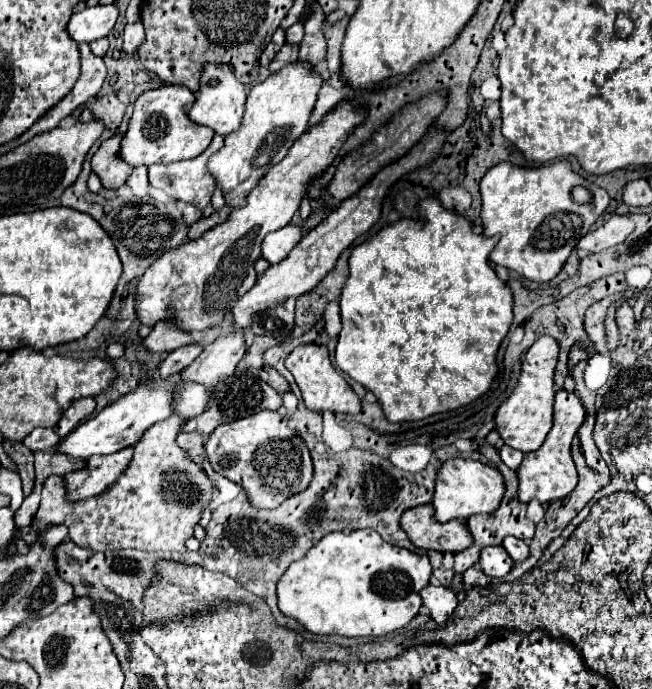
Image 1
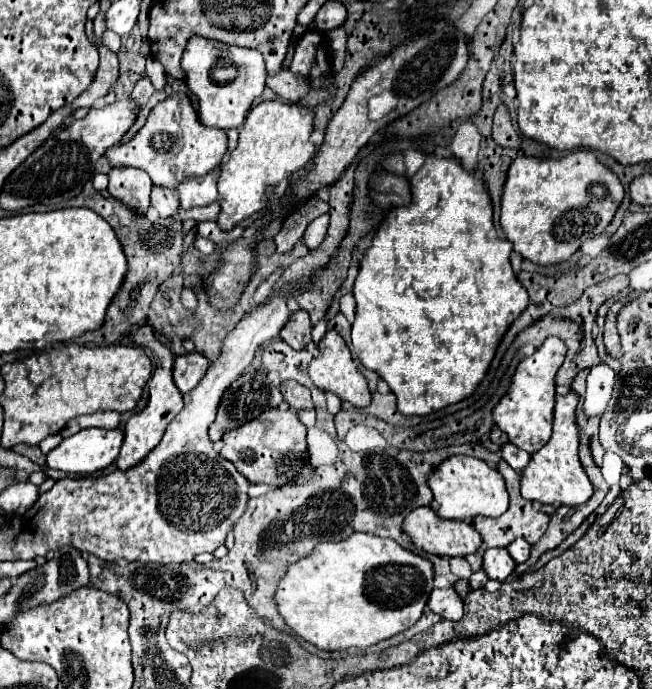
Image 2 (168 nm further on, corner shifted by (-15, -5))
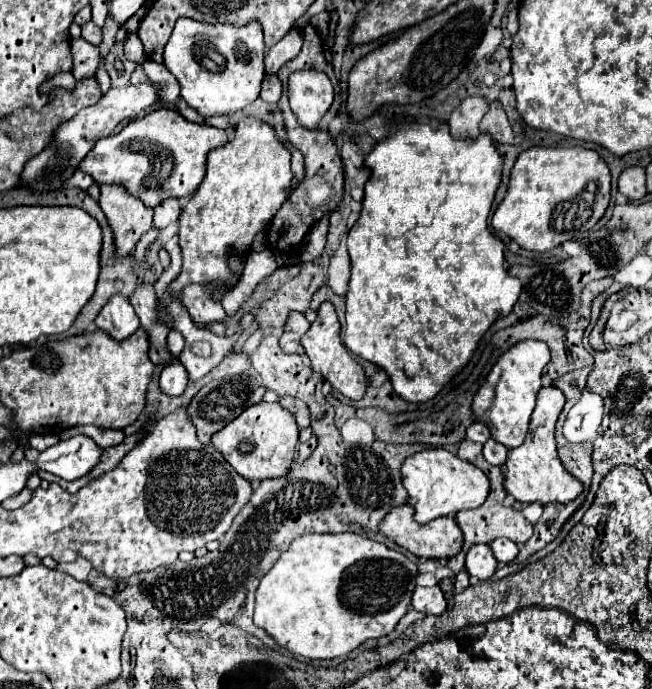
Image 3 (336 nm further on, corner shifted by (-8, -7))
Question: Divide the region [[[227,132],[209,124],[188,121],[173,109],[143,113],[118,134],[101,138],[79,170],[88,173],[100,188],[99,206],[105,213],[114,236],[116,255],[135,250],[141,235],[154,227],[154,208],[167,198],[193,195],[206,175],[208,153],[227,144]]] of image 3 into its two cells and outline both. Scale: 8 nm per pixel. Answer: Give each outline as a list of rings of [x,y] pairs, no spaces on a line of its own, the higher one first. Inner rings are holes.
[[[160,108],[130,120],[118,134],[99,139],[79,163],[79,170],[91,175],[97,185],[122,184],[147,207],[155,208],[167,198],[192,196],[205,178],[208,153],[228,140],[227,132],[219,128],[188,121],[179,111]]]
[[[122,184],[98,186],[101,192],[99,206],[113,231],[116,255],[130,254],[141,235],[154,227],[154,208],[147,207]]]

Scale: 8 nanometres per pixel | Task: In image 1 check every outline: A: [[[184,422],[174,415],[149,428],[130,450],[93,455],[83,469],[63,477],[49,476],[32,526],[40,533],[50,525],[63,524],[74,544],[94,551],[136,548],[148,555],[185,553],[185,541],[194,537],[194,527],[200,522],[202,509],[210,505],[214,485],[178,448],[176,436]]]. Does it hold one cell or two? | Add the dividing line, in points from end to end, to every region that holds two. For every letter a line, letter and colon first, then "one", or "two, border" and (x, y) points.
A: two, border (134, 447), (124, 470), (101, 493), (71, 502), (65, 497), (63, 477)

